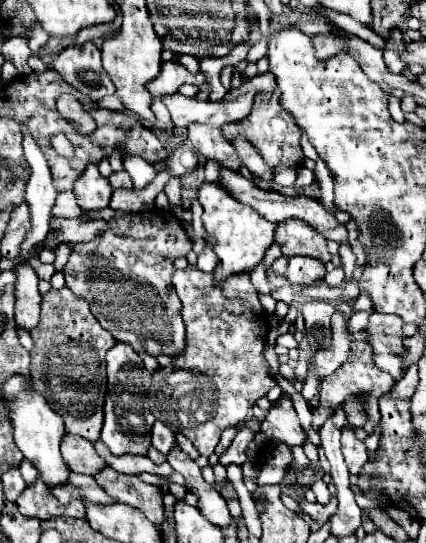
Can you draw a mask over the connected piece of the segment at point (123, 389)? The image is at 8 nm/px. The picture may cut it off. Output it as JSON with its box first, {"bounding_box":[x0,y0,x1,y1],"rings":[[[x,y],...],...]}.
{"bounding_box":[102,343,154,455],"rings":[[[116,343],[106,353],[108,365],[108,393],[104,405],[104,427],[102,441],[114,455],[146,455],[150,447],[150,427],[154,425],[154,415],[150,411],[150,383],[152,373],[144,369],[142,359],[128,343]]]}

